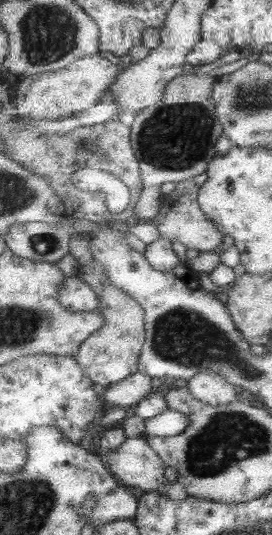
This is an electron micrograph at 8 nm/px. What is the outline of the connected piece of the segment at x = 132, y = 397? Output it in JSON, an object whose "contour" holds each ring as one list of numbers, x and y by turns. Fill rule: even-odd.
{"contour":[[139,371,127,379,107,387,104,394,106,406,128,408,129,405,135,405,135,403,137,405,155,391,155,388,151,387,153,385,151,378,151,375]]}

